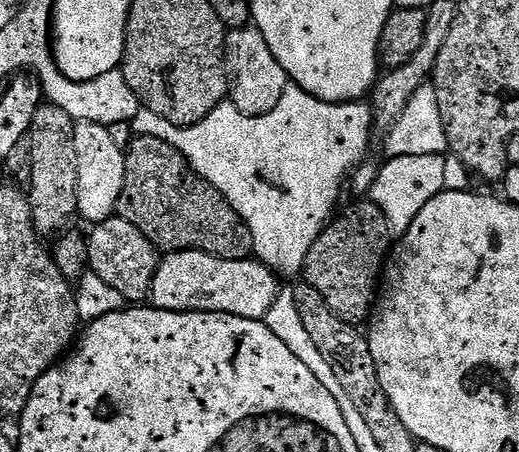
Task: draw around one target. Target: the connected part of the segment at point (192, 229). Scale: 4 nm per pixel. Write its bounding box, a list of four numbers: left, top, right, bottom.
[117,136,254,262]

